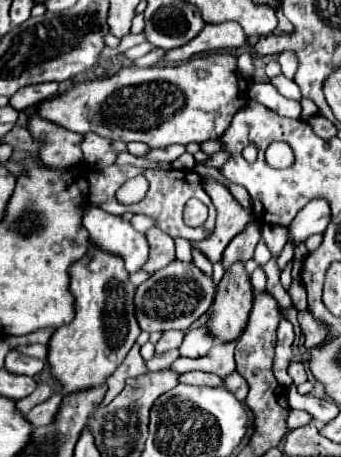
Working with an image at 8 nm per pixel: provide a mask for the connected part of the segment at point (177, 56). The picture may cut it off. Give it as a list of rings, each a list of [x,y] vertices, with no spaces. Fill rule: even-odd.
[[[235,22],[207,24],[189,44],[169,50],[165,54],[165,60],[167,62],[183,62],[201,52],[239,48],[239,46],[245,46],[245,34],[239,24],[235,24]]]

